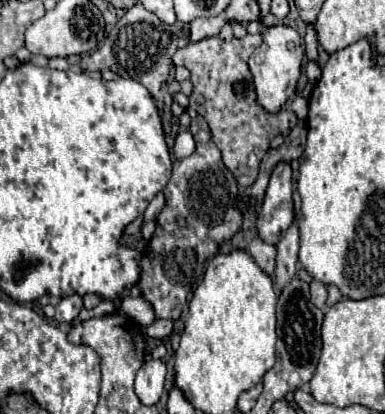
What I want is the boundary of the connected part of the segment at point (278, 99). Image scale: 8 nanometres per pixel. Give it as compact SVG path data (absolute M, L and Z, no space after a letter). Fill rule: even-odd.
M275 24L265 28L263 32L263 44L251 54L249 58L249 70L255 80L255 90L257 90L257 102L267 110L267 112L277 112L289 96L293 96L297 88L297 80L301 76L301 60L305 52L301 48L301 38L295 28L287 24Z

